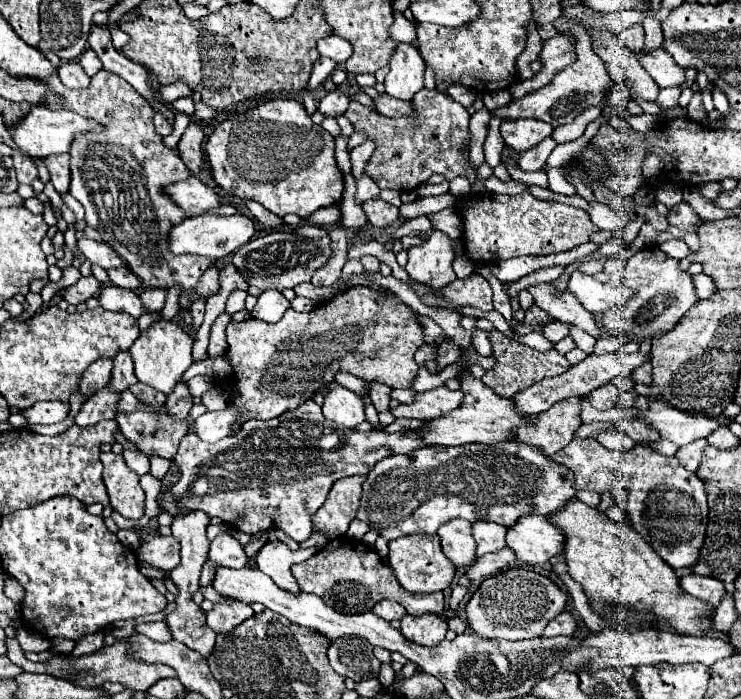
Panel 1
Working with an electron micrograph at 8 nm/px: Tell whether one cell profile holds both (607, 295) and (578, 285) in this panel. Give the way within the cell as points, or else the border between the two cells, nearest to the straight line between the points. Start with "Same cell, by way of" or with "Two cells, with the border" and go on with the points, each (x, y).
Same cell, by way of (592, 294)

